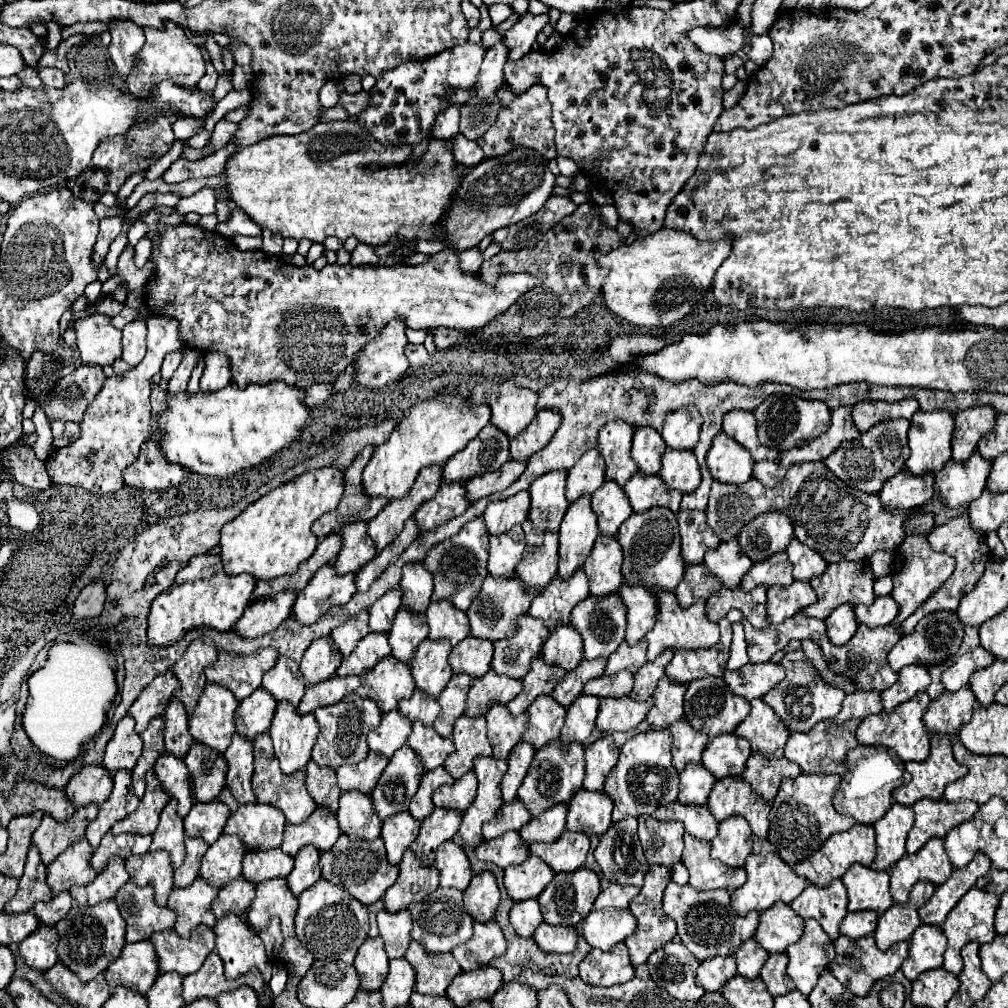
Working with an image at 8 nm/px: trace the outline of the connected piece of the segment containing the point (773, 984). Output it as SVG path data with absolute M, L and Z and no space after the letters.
M785 953L769 955L769 959L765 961L765 965L761 969L761 979L765 981L765 985L773 997L795 989L793 979L787 975L787 955Z

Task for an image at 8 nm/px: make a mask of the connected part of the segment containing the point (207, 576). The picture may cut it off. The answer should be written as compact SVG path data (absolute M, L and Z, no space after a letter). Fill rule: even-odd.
M203 553L189 559L189 563L177 573L173 587L163 591L151 605L149 613L149 643L155 647L167 647L181 639L185 631L207 625L217 631L229 631L235 621L243 615L249 605L251 593L255 589L255 577L241 573L229 575L223 569L221 557L217 553Z

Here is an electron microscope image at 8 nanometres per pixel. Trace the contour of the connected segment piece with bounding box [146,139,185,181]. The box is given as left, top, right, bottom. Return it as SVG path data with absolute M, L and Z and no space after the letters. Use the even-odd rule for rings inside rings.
M177 139L177 141L173 143L173 149L171 149L167 155L163 155L163 159L159 159L159 161L147 169L146 179L153 181L160 178L167 170L167 167L169 167L175 159L179 159L179 155L181 155L181 151L183 151L183 149L185 149L185 145Z

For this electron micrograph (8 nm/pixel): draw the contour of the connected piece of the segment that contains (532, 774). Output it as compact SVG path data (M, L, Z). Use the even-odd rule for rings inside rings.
M557 739L557 741L547 743L543 749L539 749L535 753L535 759L533 759L533 763L529 767L529 773L523 779L523 785L519 787L517 795L525 803L529 813L535 817L535 815L541 815L543 811L547 811L551 805L569 803L575 789L579 789L581 783L583 783L583 773L585 773L583 745L581 743L563 745Z

